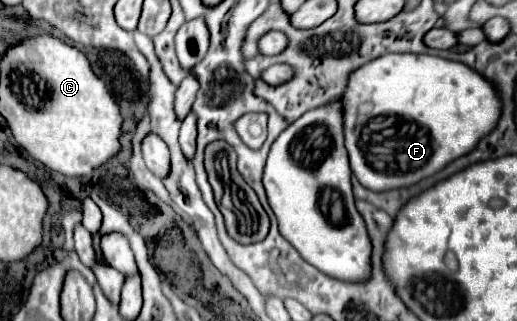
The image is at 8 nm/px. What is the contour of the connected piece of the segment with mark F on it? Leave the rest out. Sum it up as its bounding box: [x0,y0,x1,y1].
[343,54,501,192]

